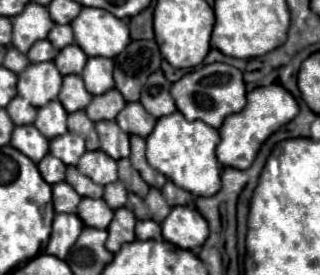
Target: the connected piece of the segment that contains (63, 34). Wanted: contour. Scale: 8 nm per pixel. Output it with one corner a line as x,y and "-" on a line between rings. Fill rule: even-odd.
54,25
54,29
48,33
48,41
54,45
54,49
62,49
70,43
74,43
74,35
70,25

